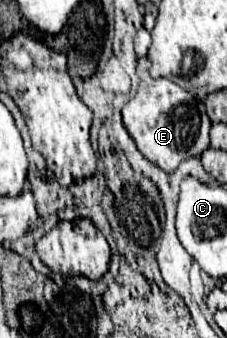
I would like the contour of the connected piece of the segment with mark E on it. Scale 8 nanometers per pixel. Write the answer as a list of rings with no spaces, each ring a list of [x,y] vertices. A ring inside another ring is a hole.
[[[138,58],[138,76],[140,86],[136,96],[124,106],[124,126],[128,134],[134,138],[138,150],[158,164],[166,172],[174,172],[182,160],[200,156],[210,146],[210,118],[202,100],[194,98],[190,92],[182,90],[176,82],[168,78],[152,78],[148,74],[150,60]]]

